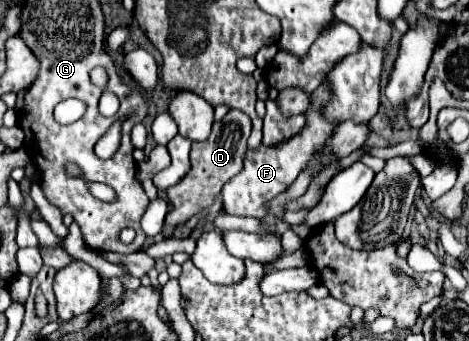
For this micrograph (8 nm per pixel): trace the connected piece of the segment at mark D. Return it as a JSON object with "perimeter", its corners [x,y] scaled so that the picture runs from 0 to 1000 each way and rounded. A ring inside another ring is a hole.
{"perimeter":[[[493,320],[471,355],[454,361],[454,384],[446,408],[429,419],[412,419],[407,431],[407,501],[365,554],[356,554],[356,584],[365,595],[365,613],[352,642],[352,660],[377,666],[392,657],[412,630],[433,625],[446,613],[463,572],[471,566],[471,548],[518,496],[518,460],[527,443],[527,402],[535,390],[535,349],[518,337],[505,320]]]}

